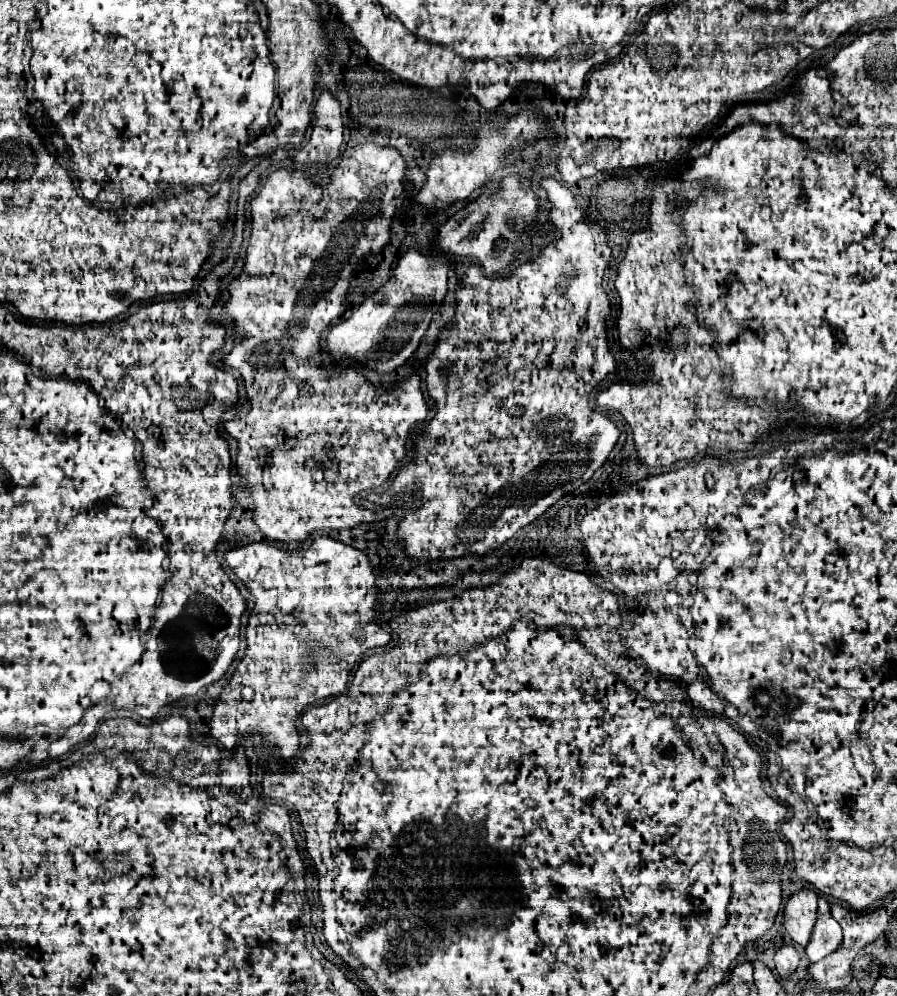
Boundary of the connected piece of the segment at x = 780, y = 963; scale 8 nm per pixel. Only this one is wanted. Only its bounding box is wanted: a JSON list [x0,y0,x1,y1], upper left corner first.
[774,946,800,978]

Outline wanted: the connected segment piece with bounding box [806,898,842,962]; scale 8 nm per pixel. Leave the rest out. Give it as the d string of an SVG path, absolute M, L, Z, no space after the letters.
M818 898L818 920L812 932L810 944L806 946L806 956L810 962L818 962L832 952L836 952L842 944L842 928L830 914L830 904L826 898Z

